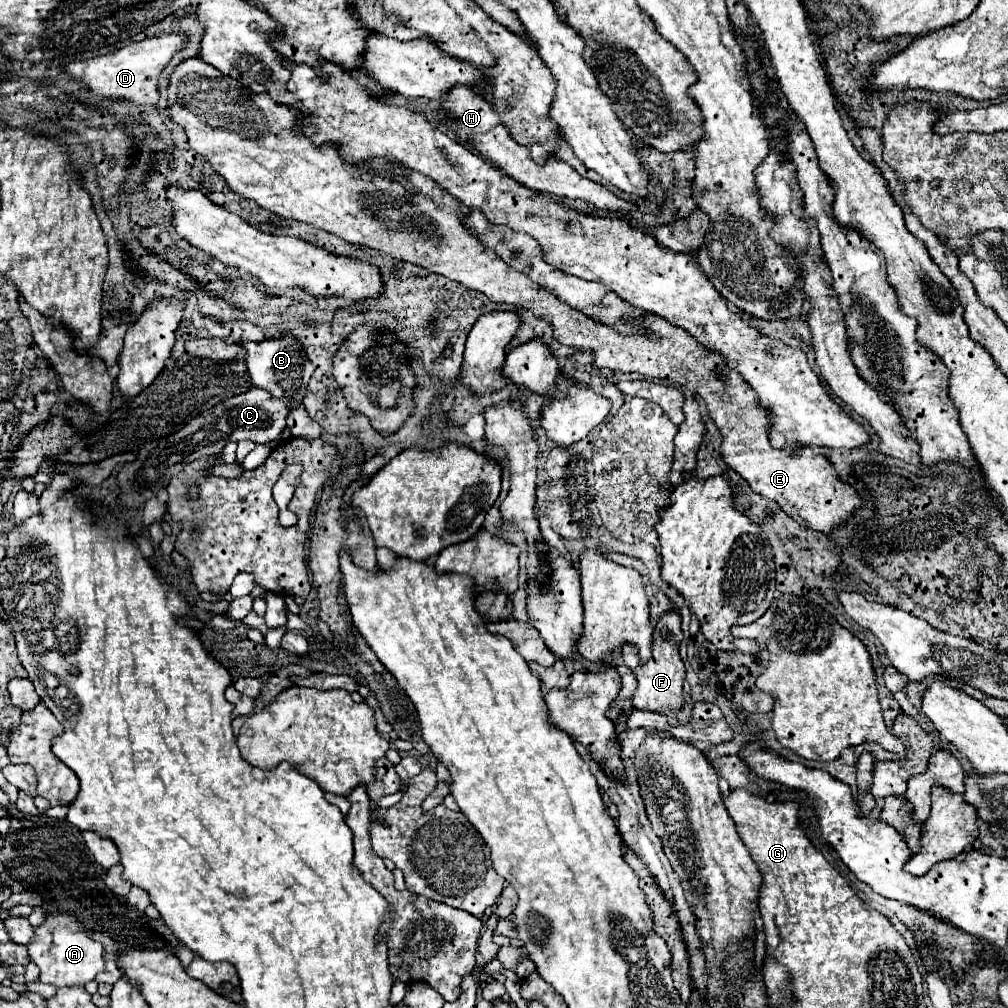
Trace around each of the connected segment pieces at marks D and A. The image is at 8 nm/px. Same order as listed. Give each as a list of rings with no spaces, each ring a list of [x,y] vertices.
[[[164,34],[164,36],[146,38],[142,42],[124,46],[120,50],[114,50],[112,54],[96,56],[92,60],[70,62],[64,70],[68,72],[72,80],[76,80],[78,84],[84,84],[96,96],[104,96],[108,100],[118,100],[118,102],[128,102],[134,106],[158,104],[158,92],[156,92],[158,72],[166,66],[166,62],[174,56],[174,52],[182,48],[184,48],[184,36]]]
[[[68,914],[48,916],[42,926],[38,926],[32,946],[28,946],[30,960],[40,968],[40,982],[52,984],[56,988],[64,986],[84,986],[104,972],[104,948],[102,944],[90,940],[84,932],[84,926]]]

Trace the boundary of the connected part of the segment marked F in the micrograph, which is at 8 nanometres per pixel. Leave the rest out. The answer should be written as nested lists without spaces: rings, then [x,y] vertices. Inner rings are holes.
[[[668,612],[664,614],[656,628],[654,628],[654,640],[652,640],[652,656],[646,664],[640,664],[636,658],[636,650],[632,646],[626,646],[622,650],[622,660],[624,664],[634,672],[638,680],[636,694],[632,698],[634,708],[638,710],[648,710],[648,712],[664,712],[666,708],[672,712],[678,712],[684,704],[682,700],[682,680],[684,680],[684,664],[678,654],[678,646],[682,642],[682,630],[680,630],[680,614],[678,612]]]

